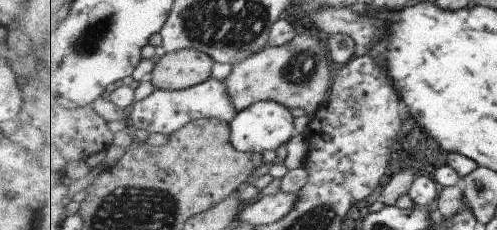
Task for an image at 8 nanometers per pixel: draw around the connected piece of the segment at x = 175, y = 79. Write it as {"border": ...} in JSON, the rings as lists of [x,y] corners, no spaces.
{"border":[[[198,49],[168,52],[160,56],[148,78],[162,90],[189,89],[210,79],[214,63]]]}

